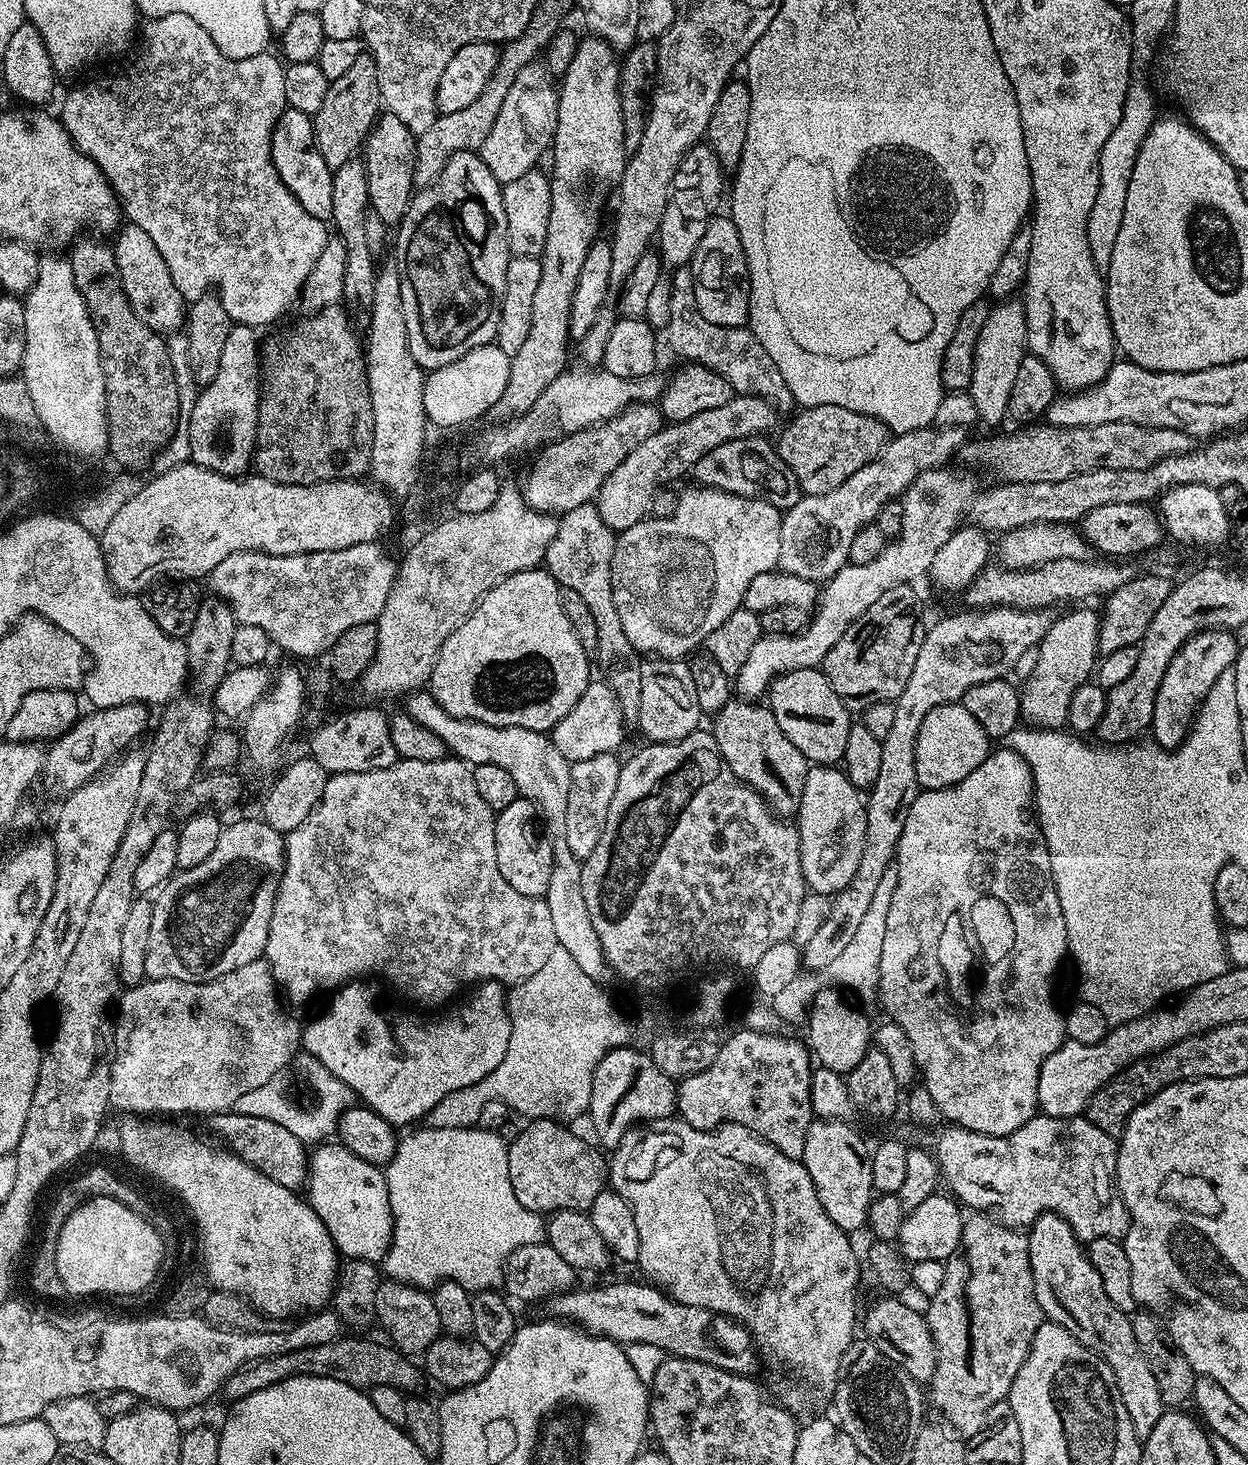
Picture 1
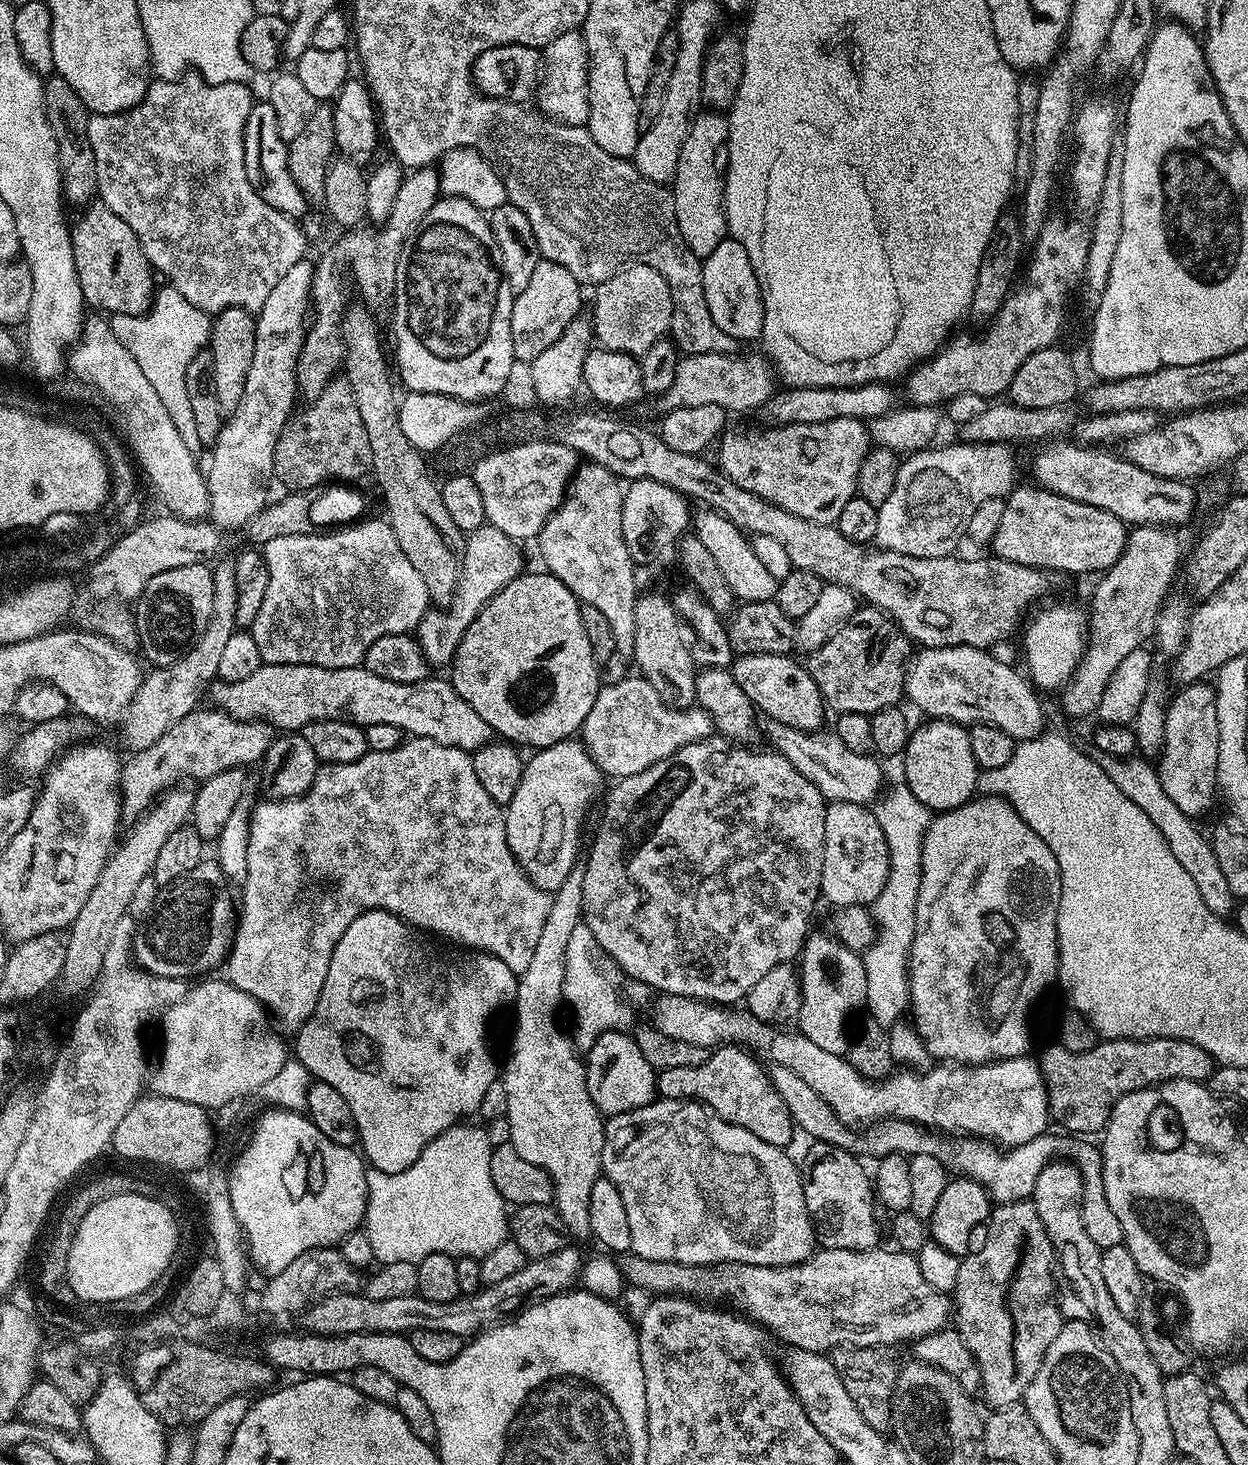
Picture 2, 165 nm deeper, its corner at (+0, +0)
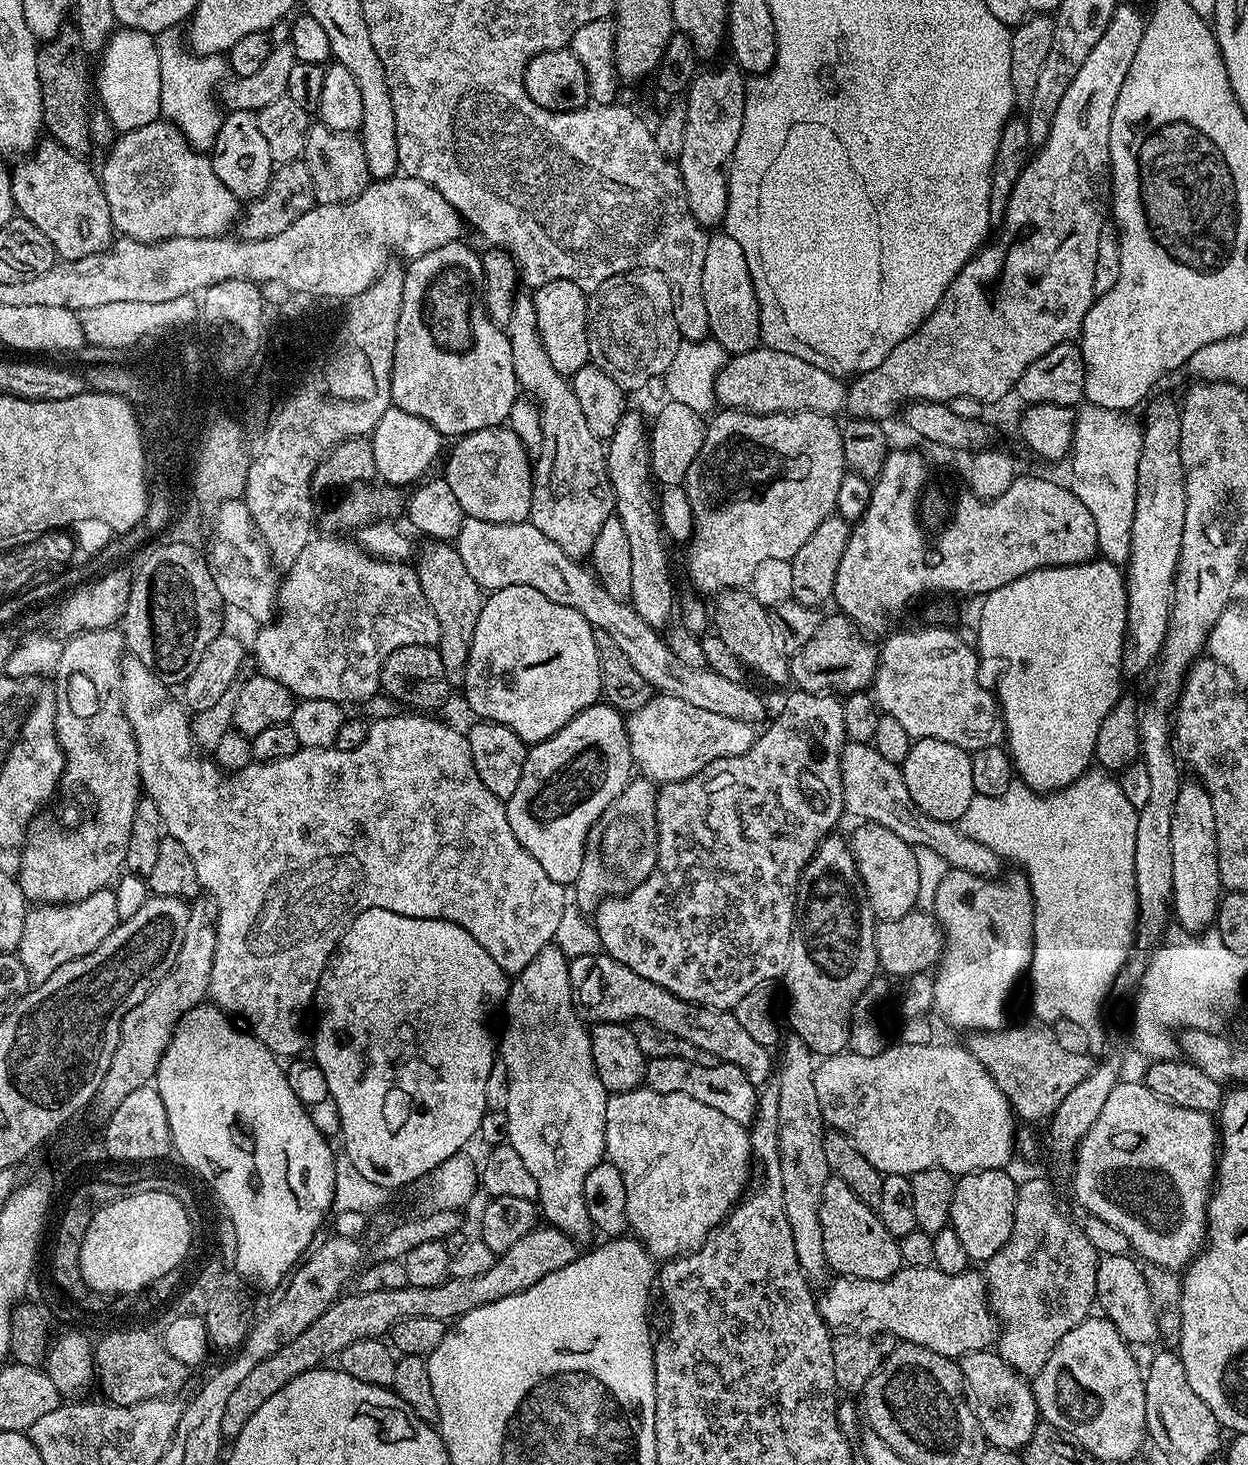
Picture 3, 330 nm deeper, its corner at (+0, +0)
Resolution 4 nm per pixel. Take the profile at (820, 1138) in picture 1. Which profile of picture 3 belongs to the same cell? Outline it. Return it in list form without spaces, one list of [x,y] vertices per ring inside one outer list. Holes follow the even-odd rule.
[[[829,1175],[822,1190],[820,1207],[822,1250],[826,1250],[829,1269],[837,1277],[853,1280],[885,1280],[902,1267],[900,1242],[886,1230],[877,1209],[871,1208],[846,1182]]]

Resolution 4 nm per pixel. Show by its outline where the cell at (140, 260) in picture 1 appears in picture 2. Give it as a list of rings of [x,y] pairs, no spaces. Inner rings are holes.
[[[93,202],[83,209],[84,216],[80,216],[71,225],[70,233],[72,240],[72,250],[74,256],[74,266],[78,270],[78,282],[82,286],[85,305],[94,307],[104,314],[115,314],[117,316],[140,316],[148,311],[152,305],[154,295],[154,269],[152,263],[146,258],[142,246],[138,242],[138,234],[130,230],[114,210],[110,210],[102,202]]]

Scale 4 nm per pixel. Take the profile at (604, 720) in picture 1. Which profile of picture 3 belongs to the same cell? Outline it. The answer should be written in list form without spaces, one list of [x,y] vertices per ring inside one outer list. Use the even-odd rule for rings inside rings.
[[[663,694],[653,695],[646,706],[627,713],[626,723],[633,765],[641,777],[660,786],[690,778],[718,758],[742,754],[758,737],[751,724],[710,714],[710,710],[682,702],[682,698]]]

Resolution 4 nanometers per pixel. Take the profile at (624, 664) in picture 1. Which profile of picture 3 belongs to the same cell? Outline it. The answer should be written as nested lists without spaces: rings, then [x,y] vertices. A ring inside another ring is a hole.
[[[517,295],[512,307],[512,317],[506,325],[510,350],[514,358],[514,374],[516,383],[524,388],[529,397],[540,409],[542,422],[542,450],[534,460],[532,474],[532,514],[530,523],[538,526],[550,542],[559,546],[565,554],[573,558],[584,558],[591,553],[594,538],[598,538],[598,530],[602,530],[602,522],[614,514],[612,487],[608,481],[608,458],[605,441],[599,440],[590,430],[586,418],[582,415],[582,405],[578,402],[578,394],[574,394],[569,377],[554,370],[554,362],[546,355],[542,346],[542,338],[538,334],[538,318],[534,314],[532,296]]]

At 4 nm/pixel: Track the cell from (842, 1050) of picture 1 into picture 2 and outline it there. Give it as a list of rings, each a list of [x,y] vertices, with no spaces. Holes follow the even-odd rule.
[[[813,931],[804,941],[798,957],[798,1031],[810,1038],[814,1046],[822,1046],[822,1050],[827,1052],[840,1052],[845,1047],[844,1031],[848,1028],[848,1015],[859,1004],[861,1007],[865,1003],[866,970],[861,953],[850,950],[835,935],[825,932]]]

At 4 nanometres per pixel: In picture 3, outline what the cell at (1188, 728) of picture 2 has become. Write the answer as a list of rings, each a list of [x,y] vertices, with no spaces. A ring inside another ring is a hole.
[[[1181,783],[1170,818],[1170,850],[1174,854],[1174,882],[1171,911],[1185,932],[1203,933],[1213,927],[1220,908],[1222,889],[1218,874],[1218,838],[1214,822],[1214,806],[1203,783]]]

